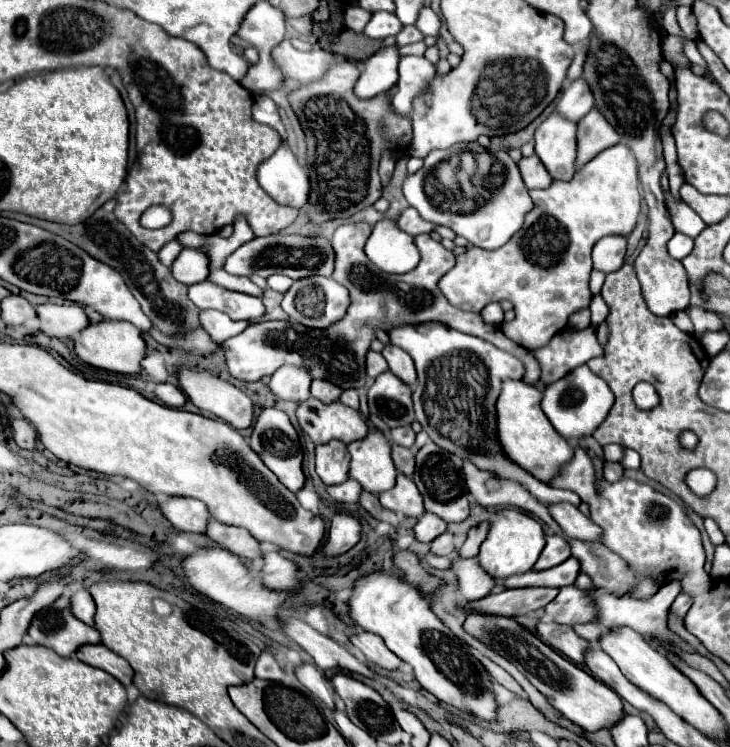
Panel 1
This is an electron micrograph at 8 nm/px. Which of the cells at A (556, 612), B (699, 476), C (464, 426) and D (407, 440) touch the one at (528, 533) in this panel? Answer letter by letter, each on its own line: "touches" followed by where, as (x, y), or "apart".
A: apart
B: apart
C: apart
D: apart

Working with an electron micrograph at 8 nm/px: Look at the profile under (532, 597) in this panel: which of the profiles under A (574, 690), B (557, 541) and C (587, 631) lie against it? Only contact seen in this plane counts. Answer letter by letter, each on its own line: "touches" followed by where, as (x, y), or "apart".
A: touches (491, 613)
B: apart
C: apart

